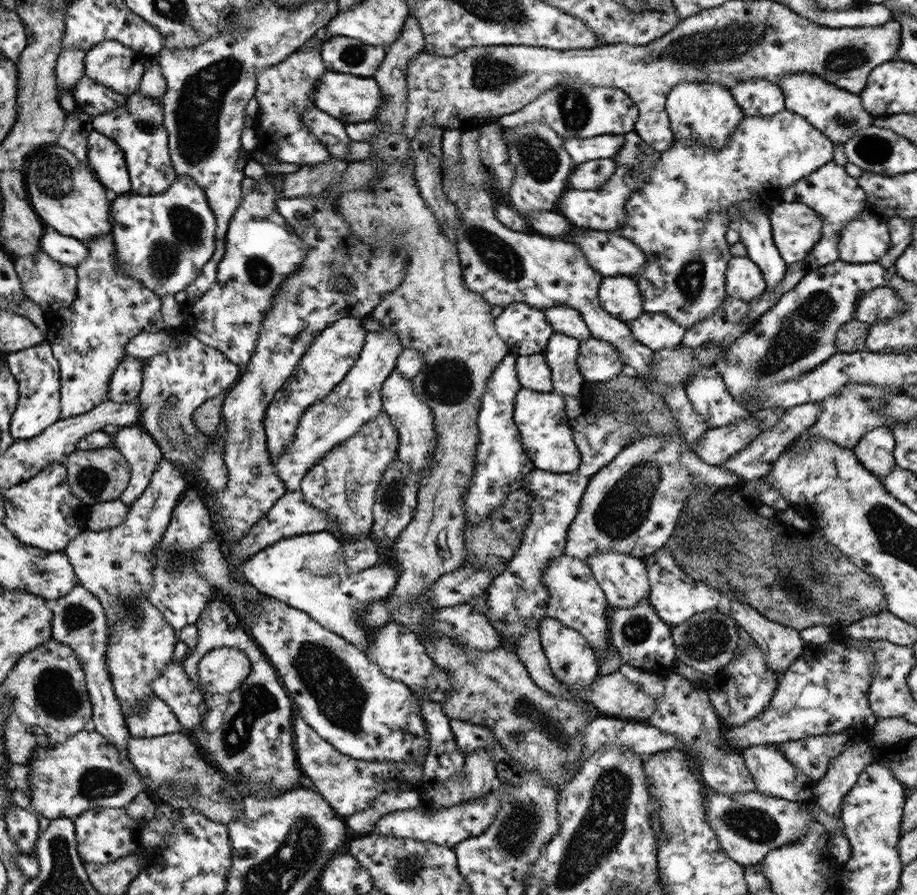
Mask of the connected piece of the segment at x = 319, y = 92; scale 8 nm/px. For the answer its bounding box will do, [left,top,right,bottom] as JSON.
[314,70,384,125]

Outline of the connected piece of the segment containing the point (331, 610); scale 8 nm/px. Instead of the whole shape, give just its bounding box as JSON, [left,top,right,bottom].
[240,530,400,653]

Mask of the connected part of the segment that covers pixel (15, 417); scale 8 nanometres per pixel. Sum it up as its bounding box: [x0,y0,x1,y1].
[6,342,61,441]

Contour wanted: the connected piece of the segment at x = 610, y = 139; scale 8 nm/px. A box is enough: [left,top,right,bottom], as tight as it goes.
[562,135,624,165]

